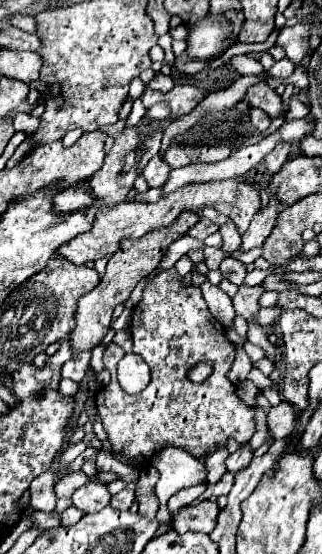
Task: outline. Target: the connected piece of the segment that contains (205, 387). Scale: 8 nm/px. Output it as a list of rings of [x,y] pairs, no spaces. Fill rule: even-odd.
[[[168,269],[158,273],[146,287],[142,301],[132,309],[132,351],[138,353],[146,365],[152,371],[152,381],[148,387],[138,395],[128,395],[116,381],[116,361],[118,357],[124,357],[126,351],[114,343],[110,343],[104,351],[104,369],[110,371],[112,381],[104,385],[96,393],[96,405],[98,413],[104,425],[104,431],[108,433],[108,441],[112,445],[112,451],[118,453],[120,463],[128,463],[132,459],[140,459],[142,463],[150,461],[162,447],[180,447],[188,451],[196,459],[204,459],[214,449],[226,447],[228,439],[238,439],[238,443],[250,441],[250,437],[256,431],[256,407],[248,407],[238,395],[236,385],[228,379],[228,373],[234,363],[234,343],[230,343],[224,335],[224,327],[212,317],[208,311],[208,305],[202,297],[200,287],[194,285],[182,285],[182,277],[176,273],[176,269]],[[202,361],[212,361],[212,373],[206,377],[204,383],[192,383],[188,379],[188,371],[196,367]]]

